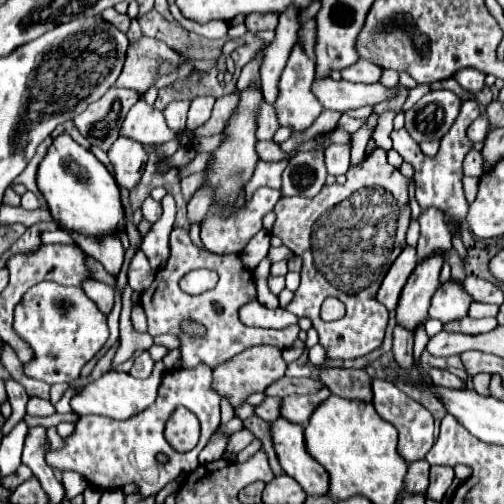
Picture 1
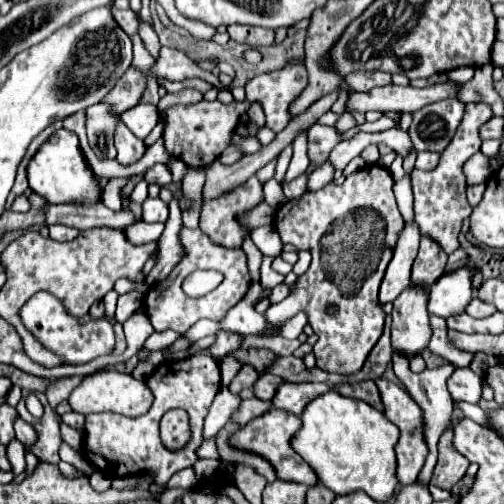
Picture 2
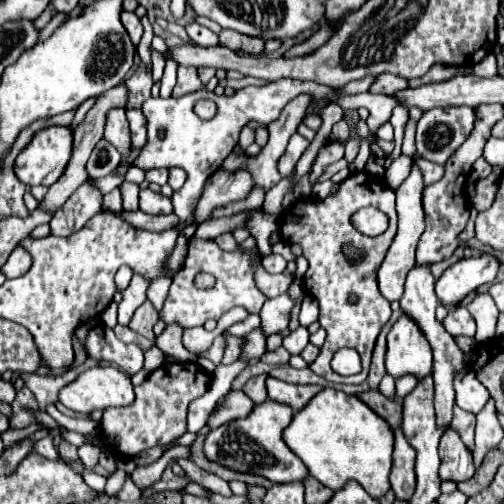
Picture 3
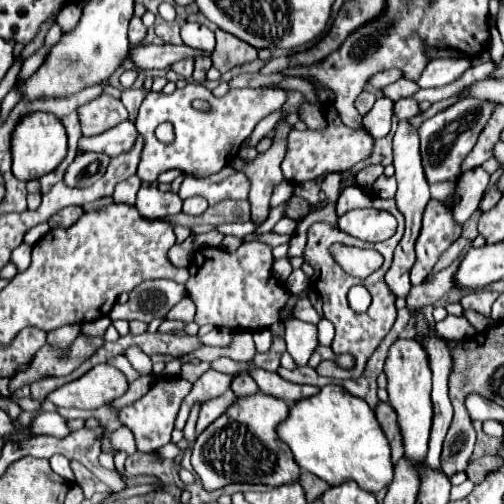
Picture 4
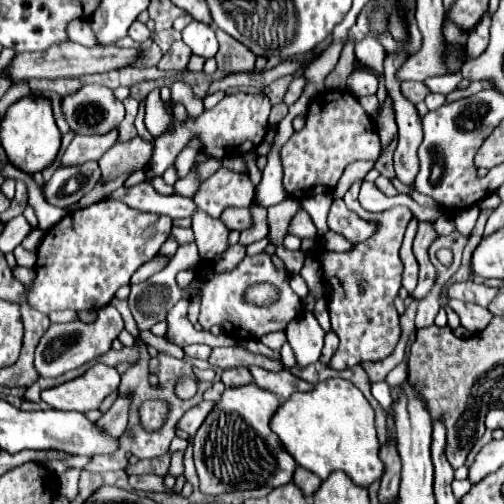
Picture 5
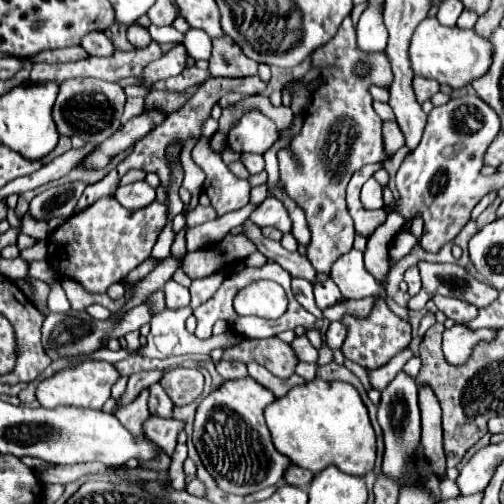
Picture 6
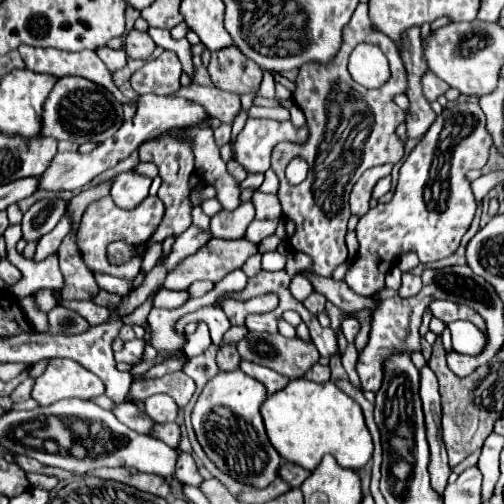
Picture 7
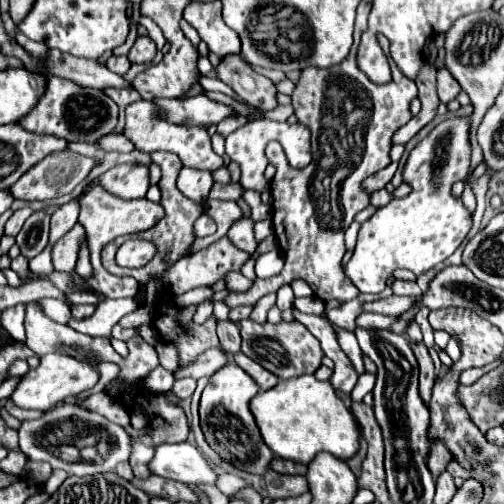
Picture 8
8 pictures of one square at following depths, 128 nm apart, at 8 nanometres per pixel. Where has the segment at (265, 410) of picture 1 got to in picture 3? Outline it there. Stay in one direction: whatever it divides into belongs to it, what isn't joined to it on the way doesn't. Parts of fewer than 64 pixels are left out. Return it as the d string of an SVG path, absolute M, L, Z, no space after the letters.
M230 390L224 398L224 404L218 406L210 416L208 416L208 426L210 428L216 428L216 426L222 426L230 420L236 420L236 418L244 418L248 416L248 412L252 412L254 408L254 402L240 390Z

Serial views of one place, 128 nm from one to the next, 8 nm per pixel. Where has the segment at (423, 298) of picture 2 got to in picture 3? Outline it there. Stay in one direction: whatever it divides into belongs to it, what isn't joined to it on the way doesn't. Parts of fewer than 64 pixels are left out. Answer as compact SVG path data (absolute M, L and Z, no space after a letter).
M406 316L388 332L386 372L394 378L412 374L416 380L424 380L432 374L432 350L420 328Z

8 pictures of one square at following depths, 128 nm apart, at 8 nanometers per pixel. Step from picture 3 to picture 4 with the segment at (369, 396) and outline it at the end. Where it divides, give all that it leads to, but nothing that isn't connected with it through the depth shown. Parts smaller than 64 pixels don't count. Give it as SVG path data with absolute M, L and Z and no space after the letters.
M380 402L380 406L376 408L376 418L378 418L378 424L390 444L390 450L392 450L392 460L396 464L396 460L402 458L404 454L404 446L402 446L402 436L400 436L400 430L398 430L398 424L396 424L396 412L390 404L384 404Z

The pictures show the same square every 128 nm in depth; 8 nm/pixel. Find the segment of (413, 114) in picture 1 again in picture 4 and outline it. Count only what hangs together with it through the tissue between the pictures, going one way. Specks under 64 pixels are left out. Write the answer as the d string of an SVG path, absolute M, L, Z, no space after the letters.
M464 98L456 102L454 106L438 112L436 116L422 122L418 128L420 134L420 152L422 152L422 166L428 184L436 182L454 182L460 178L462 160L472 152L480 132L484 130L484 124L490 120L496 104L484 102L484 100L472 100Z

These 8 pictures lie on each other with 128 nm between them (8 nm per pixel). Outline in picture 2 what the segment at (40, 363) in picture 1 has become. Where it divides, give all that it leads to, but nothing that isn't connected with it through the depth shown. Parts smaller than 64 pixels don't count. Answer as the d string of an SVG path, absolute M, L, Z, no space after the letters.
M38 292L36 296L32 296L26 306L20 310L20 316L22 316L22 322L24 326L50 350L54 350L58 356L64 358L66 364L86 364L90 362L92 358L96 356L106 356L106 354L112 354L114 352L114 330L112 330L112 324L110 322L86 322L86 324L78 324L78 318L70 316L64 308L62 308L62 302L54 296L50 296L48 292Z

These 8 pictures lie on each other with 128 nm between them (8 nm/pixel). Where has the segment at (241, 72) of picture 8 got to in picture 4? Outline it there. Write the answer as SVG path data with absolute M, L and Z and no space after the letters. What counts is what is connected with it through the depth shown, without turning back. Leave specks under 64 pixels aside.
M216 30L216 48L210 58L212 64L224 74L234 66L242 66L256 60L258 50L250 48L250 44L244 44L242 40L236 40L236 36L228 36L224 30Z

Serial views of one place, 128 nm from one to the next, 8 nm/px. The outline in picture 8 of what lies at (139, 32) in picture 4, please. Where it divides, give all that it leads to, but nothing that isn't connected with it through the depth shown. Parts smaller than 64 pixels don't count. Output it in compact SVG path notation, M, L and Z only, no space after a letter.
M138 36L138 40L134 42L132 50L128 52L128 60L130 60L132 64L150 64L152 58L156 56L156 52L158 52L158 48L156 48L156 44L152 42L152 38L142 38L142 36Z

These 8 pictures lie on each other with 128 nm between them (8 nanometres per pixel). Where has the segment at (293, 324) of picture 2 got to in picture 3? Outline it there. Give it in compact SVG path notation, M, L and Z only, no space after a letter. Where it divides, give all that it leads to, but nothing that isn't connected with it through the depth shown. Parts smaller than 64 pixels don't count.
M306 296L300 306L300 324L310 326L314 320L318 320L318 302L314 296Z

